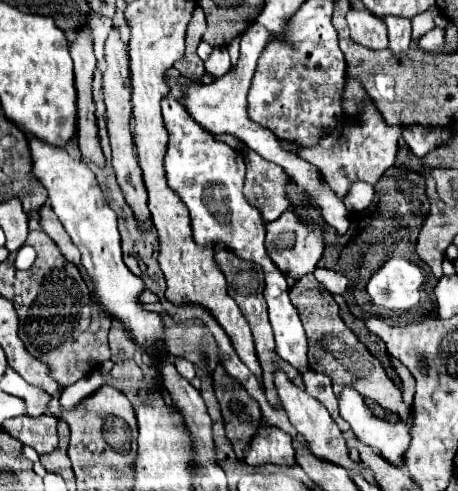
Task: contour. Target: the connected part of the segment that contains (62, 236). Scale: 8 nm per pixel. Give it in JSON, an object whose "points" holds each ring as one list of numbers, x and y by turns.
{"points":[[44,204,44,208,40,208,40,226,42,226,42,230,58,244,58,248,64,252,64,258,68,258,68,260,72,260,72,262,76,262,76,266,80,268,80,272,82,272,82,276,84,276,84,280,88,282,88,286,90,286,90,280,88,280,88,276,86,276,86,272,82,270,82,266,80,266,80,252,78,252,78,248,72,244,72,240,70,240,70,236,66,234,66,230,64,230,64,226,60,224,60,220,58,220,58,216,52,212,52,208,50,206,46,206]]}

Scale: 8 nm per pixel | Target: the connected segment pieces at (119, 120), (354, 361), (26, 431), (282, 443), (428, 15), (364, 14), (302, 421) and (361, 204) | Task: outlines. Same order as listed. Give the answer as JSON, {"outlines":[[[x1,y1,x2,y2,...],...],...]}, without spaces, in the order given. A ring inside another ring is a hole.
{"outlines":[[[110,28,110,34,106,38,106,72,104,72,104,98,106,98,106,118,108,118,108,134,110,134,110,144,112,144,112,166,118,178,118,184,124,192,126,202,132,206,134,216,140,220,142,226,146,226,148,218,150,218,150,210,148,210,148,196,146,196,146,188,144,188,144,180,142,180,142,170,138,166,136,160,136,152,134,152,134,144,132,144,132,132,130,132,130,114,132,114,132,104,130,104,130,88,128,88,128,80,130,80,130,52,128,52,128,44,122,42,120,32,116,28]],[[306,274,290,288,290,300,298,308,300,320,304,324,306,336,308,336,308,362,310,370,326,374,332,384,334,392,338,394,342,386,350,384,354,386,364,398,372,398,382,408,392,410,402,420,408,420,410,410,402,402,402,394,396,388,396,384,386,376,382,364,368,352,368,348,354,336,354,332,342,322,338,314,338,304,332,298,332,294,314,278,314,274]],[[18,416,12,420,6,420,2,428,12,434,12,438,20,440,22,444,34,448,38,454,50,454,56,450,58,444,58,420,54,416,38,416,38,420,32,420,30,416]],[[258,420,256,434,250,440,250,448,244,460,248,464,294,464,292,438,276,426,268,426,264,424,264,420]],[[432,6,428,12,422,12,420,16,414,16,412,18,412,38,418,38,422,36,424,32,432,30,436,26,436,18,440,16,440,12,436,10,436,6]],[[350,8,346,22,350,26,352,42,372,50,384,50,388,46,386,24,366,8]],[[276,368,276,374,274,374,274,384,276,384,276,390,278,390,278,396,280,396,280,402,282,402,282,408,286,410,292,426,308,440,308,448,324,458,324,460,330,460,334,464,340,464,340,466,346,466,346,468,352,468,356,466,350,458,348,458,348,450,346,450,346,442,344,442,344,436,340,432,340,428,332,422,328,410,312,396,308,396,308,392,304,392,304,386,296,386,292,380,288,380,288,376,284,376,284,372,280,372,280,368]],[[356,181,351,184,349,192,343,202,348,212,354,213,370,206,373,203,374,195,375,190,373,186,365,182]]]}

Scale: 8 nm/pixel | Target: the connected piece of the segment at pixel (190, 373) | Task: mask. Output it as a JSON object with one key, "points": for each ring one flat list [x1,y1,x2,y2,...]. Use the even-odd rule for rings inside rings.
{"points":[[176,356,176,358,174,358,174,366,176,366,178,374,184,376,186,380,192,380,192,378,196,376,196,366,194,366,190,360,182,358,182,356]]}

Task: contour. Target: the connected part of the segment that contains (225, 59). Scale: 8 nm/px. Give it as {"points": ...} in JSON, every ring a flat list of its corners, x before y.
{"points":[[226,46,214,48,210,58,204,61,206,71,214,78,220,78,231,69,230,56]]}

